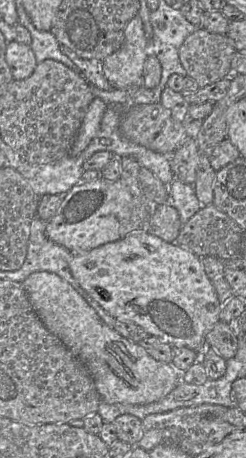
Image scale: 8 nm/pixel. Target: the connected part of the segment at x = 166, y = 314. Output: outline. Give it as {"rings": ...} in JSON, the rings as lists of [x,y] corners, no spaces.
{"rings":[[[149,232],[137,235],[131,235],[121,238],[117,241],[109,242],[92,249],[85,253],[72,254],[70,261],[70,271],[73,277],[78,281],[79,285],[116,321],[133,322],[142,327],[149,335],[159,338],[161,341],[170,344],[172,347],[186,347],[193,350],[201,351],[203,356],[203,348],[205,347],[205,336],[209,330],[220,321],[220,312],[222,304],[218,299],[217,292],[214,288],[213,281],[210,280],[205,272],[202,260],[190,250],[162,240]]]}

